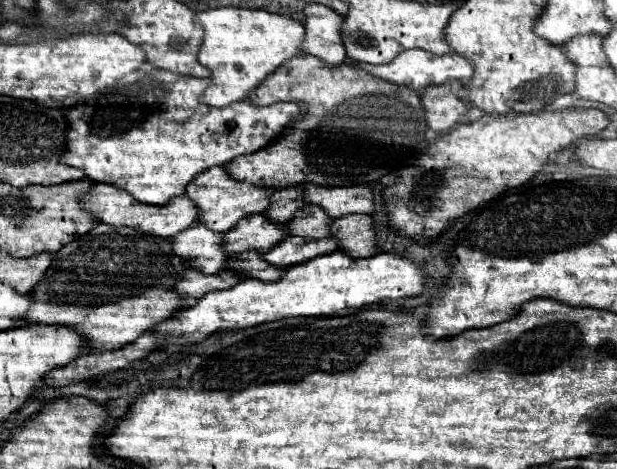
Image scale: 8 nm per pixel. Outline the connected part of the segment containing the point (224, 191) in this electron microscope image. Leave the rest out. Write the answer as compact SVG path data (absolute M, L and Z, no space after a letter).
M211 167L205 169L203 173L197 175L197 179L193 179L187 187L185 193L195 207L199 209L199 223L209 227L211 231L229 231L231 227L235 227L235 223L239 223L243 217L247 215L255 215L255 213L263 213L269 205L269 189L257 187L257 185L249 185L243 181L235 181L227 175L227 171L223 167Z

